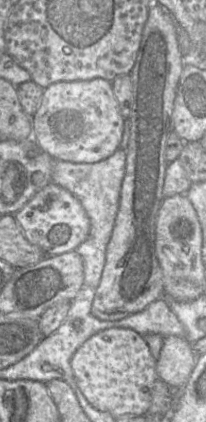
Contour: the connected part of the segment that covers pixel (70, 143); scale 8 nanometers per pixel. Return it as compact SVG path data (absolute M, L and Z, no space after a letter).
M102 78L49 85L31 119L33 142L54 159L72 163L95 163L110 157L120 146L124 128L112 83Z

